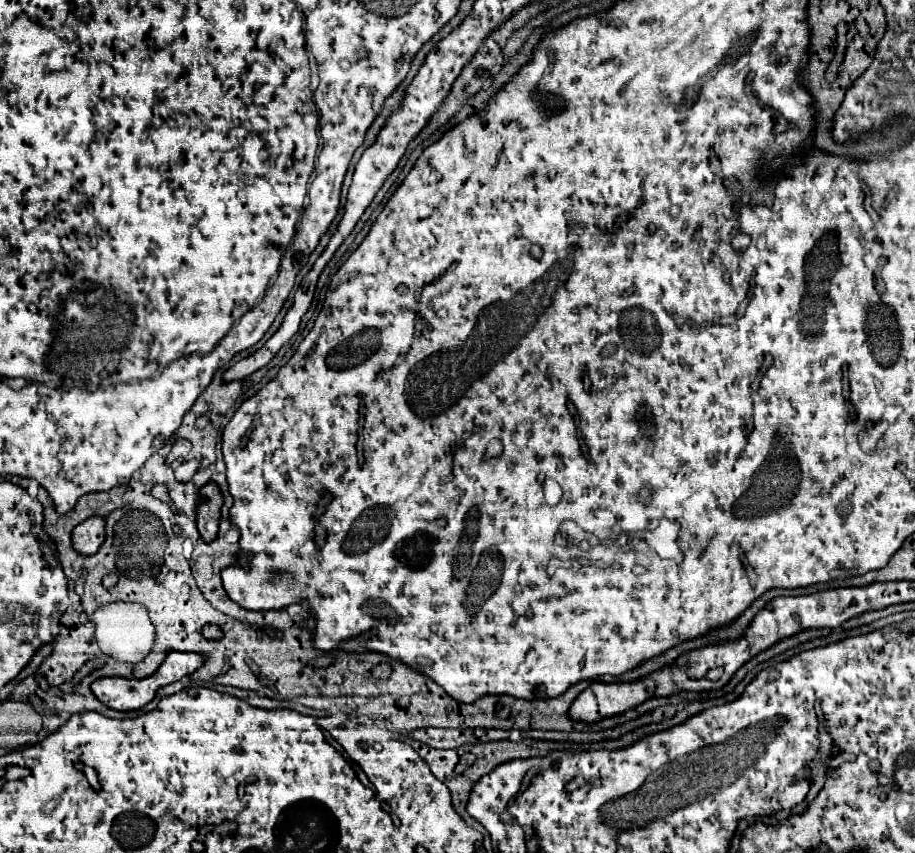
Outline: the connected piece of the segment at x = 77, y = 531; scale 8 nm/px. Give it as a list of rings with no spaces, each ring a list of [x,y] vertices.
[[[91,517],[73,529],[73,549],[81,555],[95,555],[105,539],[103,517]]]

